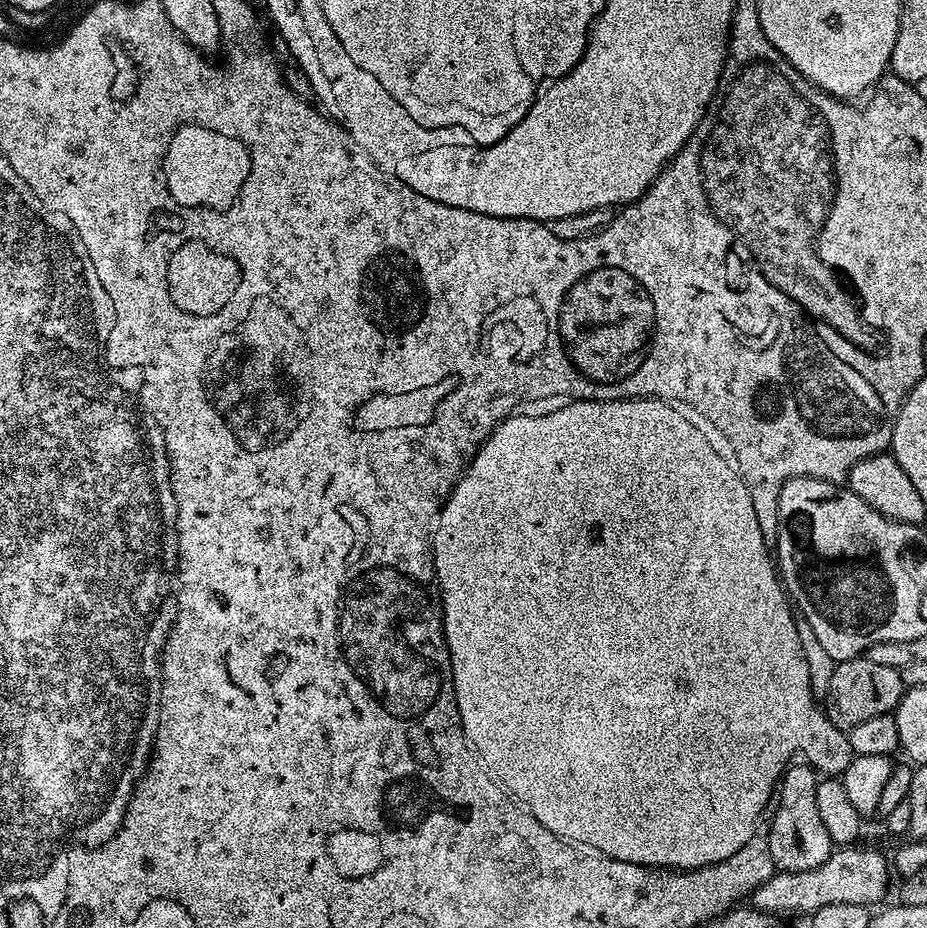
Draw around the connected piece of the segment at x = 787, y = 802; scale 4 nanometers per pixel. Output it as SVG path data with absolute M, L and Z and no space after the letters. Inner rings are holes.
M807 762L789 764L780 777L778 799L775 801L776 813L772 816L772 825L766 832L766 839L770 846L770 854L781 872L814 870L814 866L822 866L822 862L826 862L826 858L834 850L830 834L822 826L821 815L818 814L815 805L817 783L818 773Z

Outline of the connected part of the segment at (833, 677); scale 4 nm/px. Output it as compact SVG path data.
M867 655L841 660L830 674L830 686L822 697L822 708L834 726L845 730L867 722L878 714L895 713L906 691L906 683L900 676L903 676L901 669L870 662Z

